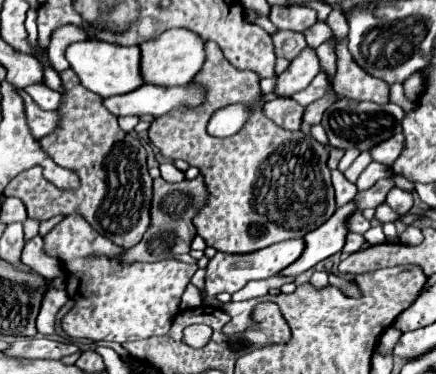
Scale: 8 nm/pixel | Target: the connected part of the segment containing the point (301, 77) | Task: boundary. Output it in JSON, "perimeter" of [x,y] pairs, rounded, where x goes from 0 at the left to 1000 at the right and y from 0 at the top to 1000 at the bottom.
{"perimeter":[[[716,126],[693,131],[693,142],[665,163],[661,184],[638,201],[633,217],[633,254],[642,259],[665,259],[670,249],[697,238],[702,227],[711,227],[711,217],[739,190],[734,179],[734,158],[725,147],[725,136]]]}

